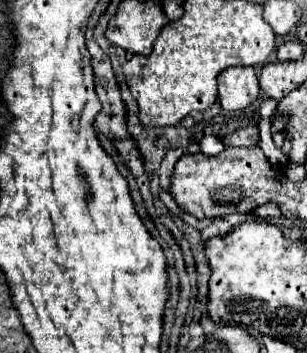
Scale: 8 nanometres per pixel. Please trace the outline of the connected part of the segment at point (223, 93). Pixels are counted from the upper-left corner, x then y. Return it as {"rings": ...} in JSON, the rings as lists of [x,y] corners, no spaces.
{"rings":[[[231,67],[219,73],[219,103],[225,111],[243,111],[259,99],[259,81],[253,67]]]}

